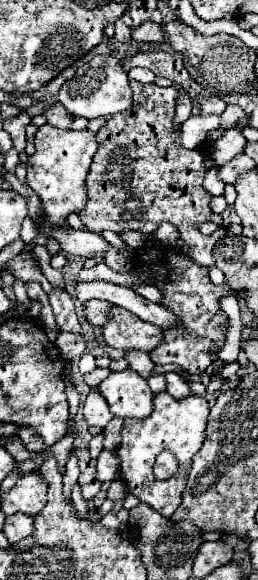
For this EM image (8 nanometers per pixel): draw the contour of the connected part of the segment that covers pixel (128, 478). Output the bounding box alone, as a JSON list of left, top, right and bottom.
[116,393,208,517]

